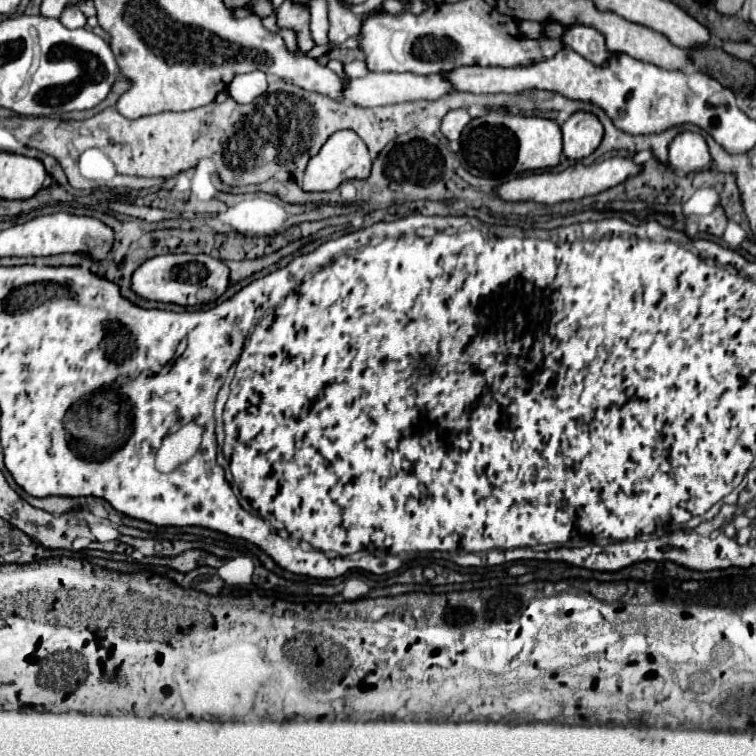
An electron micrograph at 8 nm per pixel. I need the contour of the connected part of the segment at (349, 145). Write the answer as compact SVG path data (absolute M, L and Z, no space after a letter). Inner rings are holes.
M340 130L328 138L328 142L314 158L310 158L308 168L304 172L302 188L308 192L330 192L330 190L336 190L344 180L368 178L370 166L372 166L372 160L368 156L368 148L362 142L362 138L352 130Z

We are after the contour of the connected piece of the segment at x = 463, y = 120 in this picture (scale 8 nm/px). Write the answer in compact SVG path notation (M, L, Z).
M458 108L458 110L450 110L444 120L442 120L442 134L448 138L448 140L458 140L462 130L466 128L466 124L472 120L472 116L464 110L464 108Z

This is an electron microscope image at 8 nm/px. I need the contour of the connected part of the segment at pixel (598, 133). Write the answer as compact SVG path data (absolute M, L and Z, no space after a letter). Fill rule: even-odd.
M576 112L562 124L564 156L582 160L590 156L602 142L602 124L594 114Z

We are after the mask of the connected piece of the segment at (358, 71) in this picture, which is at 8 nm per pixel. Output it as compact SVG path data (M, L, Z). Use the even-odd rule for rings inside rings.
M350 62L350 64L346 64L344 66L344 70L346 70L346 74L350 76L350 78L360 78L360 76L366 76L370 70L368 70L368 66L364 64L364 62Z

